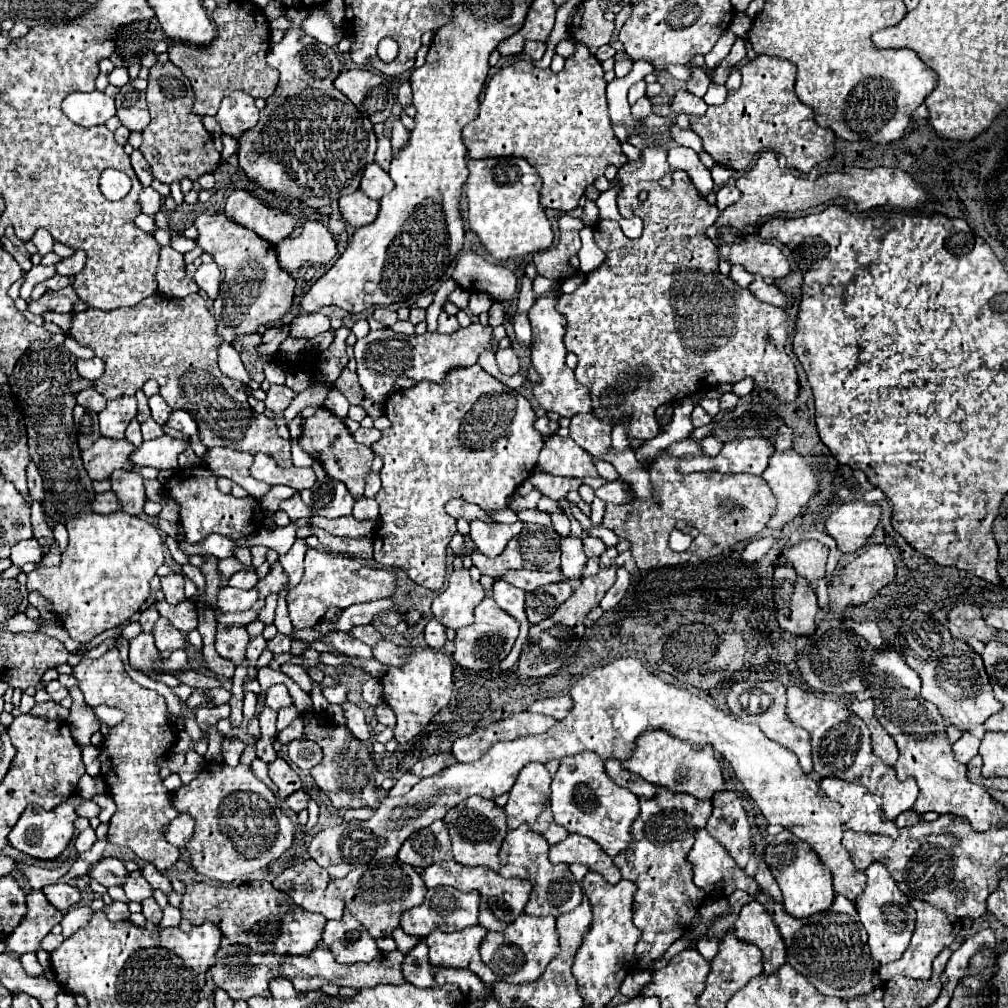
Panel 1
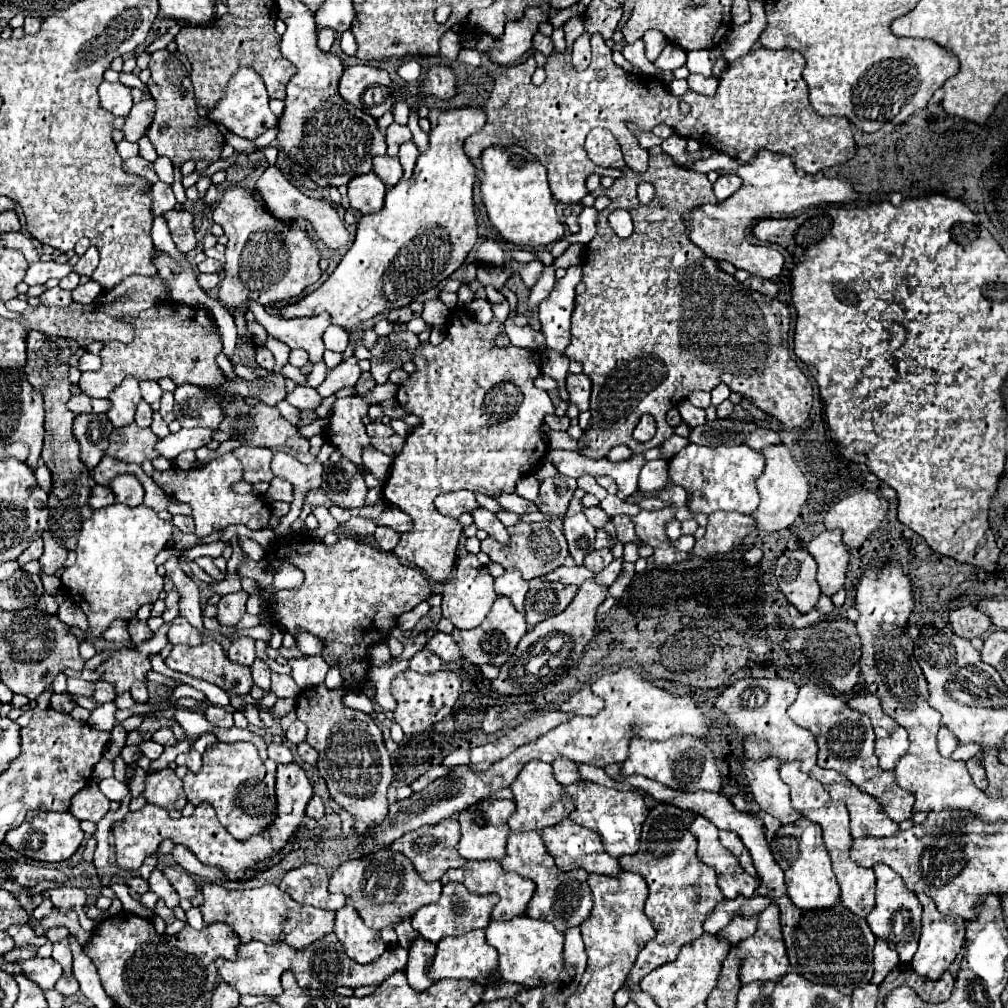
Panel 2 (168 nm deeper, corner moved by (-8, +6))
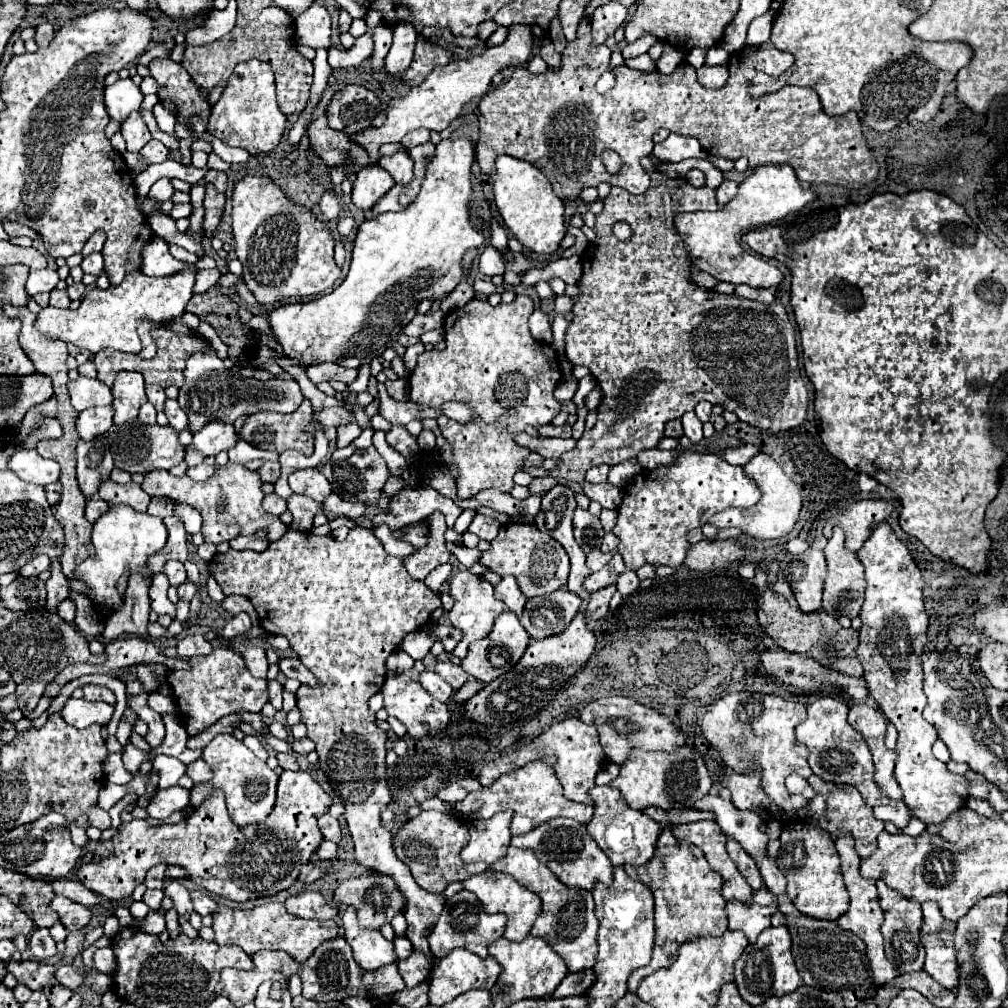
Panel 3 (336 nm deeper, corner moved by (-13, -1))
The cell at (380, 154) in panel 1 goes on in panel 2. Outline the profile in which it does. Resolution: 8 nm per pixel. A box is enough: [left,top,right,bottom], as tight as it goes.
[387,124,411,156]

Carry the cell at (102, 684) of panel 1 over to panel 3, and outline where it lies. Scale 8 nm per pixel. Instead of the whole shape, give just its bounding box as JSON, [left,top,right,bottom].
[146,785,190,819]

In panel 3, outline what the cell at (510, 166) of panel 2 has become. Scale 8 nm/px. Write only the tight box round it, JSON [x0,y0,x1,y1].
[492,155,566,253]

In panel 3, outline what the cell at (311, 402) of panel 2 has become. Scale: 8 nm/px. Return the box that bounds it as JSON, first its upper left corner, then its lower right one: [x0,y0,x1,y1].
[312,407,350,427]

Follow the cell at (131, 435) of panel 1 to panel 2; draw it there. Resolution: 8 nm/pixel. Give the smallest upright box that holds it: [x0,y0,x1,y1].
[135,400,153,428]

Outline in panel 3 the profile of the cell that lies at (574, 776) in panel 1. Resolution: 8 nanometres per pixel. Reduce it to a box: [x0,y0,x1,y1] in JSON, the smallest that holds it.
[586,785,662,865]

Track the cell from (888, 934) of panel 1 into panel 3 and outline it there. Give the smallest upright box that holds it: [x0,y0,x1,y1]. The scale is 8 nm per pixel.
[878,881,924,973]

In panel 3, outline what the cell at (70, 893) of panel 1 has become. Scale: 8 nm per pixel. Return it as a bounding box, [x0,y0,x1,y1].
[50,895,92,931]

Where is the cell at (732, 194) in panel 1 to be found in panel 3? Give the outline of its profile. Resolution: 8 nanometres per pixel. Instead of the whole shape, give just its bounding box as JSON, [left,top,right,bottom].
[716,179,738,205]

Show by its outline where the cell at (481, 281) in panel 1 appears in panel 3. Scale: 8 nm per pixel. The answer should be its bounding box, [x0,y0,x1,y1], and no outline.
[490,221,508,253]

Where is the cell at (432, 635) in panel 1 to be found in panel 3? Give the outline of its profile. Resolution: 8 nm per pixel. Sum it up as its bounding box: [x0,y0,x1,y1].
[436,661,468,691]

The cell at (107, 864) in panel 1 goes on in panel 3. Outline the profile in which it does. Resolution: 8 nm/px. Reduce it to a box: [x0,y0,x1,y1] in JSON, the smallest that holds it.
[144,889,164,909]

